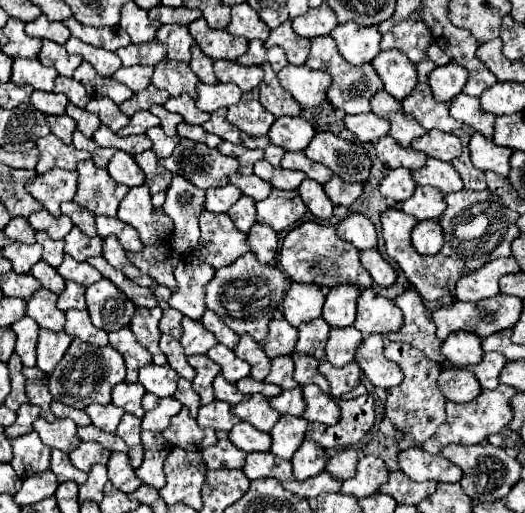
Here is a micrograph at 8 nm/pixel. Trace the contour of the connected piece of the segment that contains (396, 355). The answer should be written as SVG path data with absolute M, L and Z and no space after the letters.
M389 341L385 345L383 353L389 361L395 361L401 367L401 371L405 373L403 383L399 387L395 387L395 391L387 391L385 411L401 433L413 435L413 439L421 445L445 421L445 397L437 389L437 377L441 373L441 365L435 361L429 361L419 349L405 345L405 343Z

